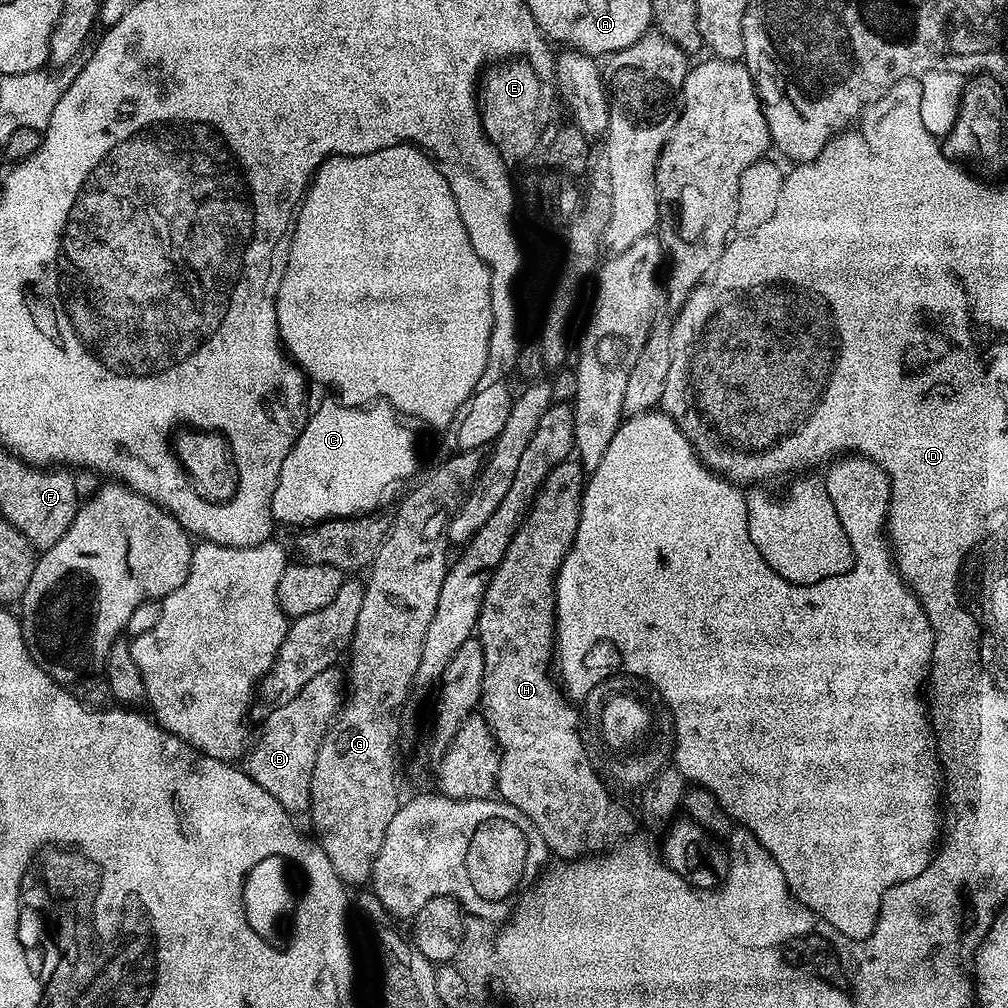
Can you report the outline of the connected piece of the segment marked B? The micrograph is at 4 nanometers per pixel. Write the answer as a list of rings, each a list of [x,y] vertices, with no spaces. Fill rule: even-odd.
[[[333,666],[322,670],[322,674],[310,678],[310,682],[306,682],[306,686],[302,686],[300,693],[290,698],[290,702],[275,705],[260,728],[260,737],[257,740],[255,737],[254,743],[247,749],[246,759],[242,764],[244,771],[250,778],[254,778],[254,782],[258,782],[258,786],[262,786],[262,790],[274,794],[274,798],[282,802],[289,814],[297,814],[296,812],[300,811],[303,813],[309,807],[311,774],[314,773],[314,762],[318,757],[319,747],[322,746],[324,736],[327,735],[334,717],[346,699],[346,676],[338,669],[339,667]]]

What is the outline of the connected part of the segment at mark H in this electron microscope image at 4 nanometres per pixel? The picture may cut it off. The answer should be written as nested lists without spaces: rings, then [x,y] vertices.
[[[576,458],[558,462],[558,466],[546,474],[522,526],[518,526],[510,538],[502,562],[498,562],[488,577],[475,630],[486,658],[478,708],[498,749],[495,791],[499,799],[530,818],[538,834],[542,834],[549,853],[564,862],[600,854],[621,843],[626,812],[625,805],[616,799],[609,785],[603,784],[599,774],[591,769],[589,749],[584,748],[584,740],[580,737],[582,725],[576,717],[576,709],[554,679],[554,668],[552,672],[556,643],[556,575],[578,530],[585,483],[586,473]]]

